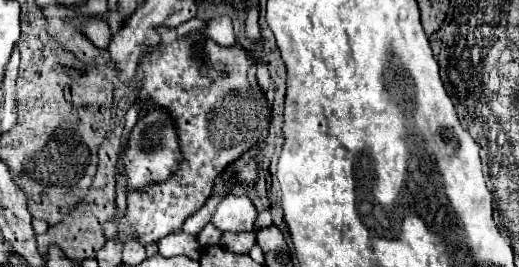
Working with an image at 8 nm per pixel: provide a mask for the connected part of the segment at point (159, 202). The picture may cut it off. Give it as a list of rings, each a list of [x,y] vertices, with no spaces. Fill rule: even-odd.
[[[178,38],[172,44],[158,44],[148,50],[138,66],[138,70],[142,70],[140,100],[150,100],[144,110],[160,106],[176,118],[180,148],[184,154],[184,166],[180,166],[178,174],[174,174],[168,182],[128,196],[126,234],[136,234],[142,246],[178,232],[184,220],[206,204],[220,170],[224,170],[232,158],[238,158],[244,150],[248,150],[248,146],[252,146],[252,142],[258,142],[268,132],[266,98],[258,86],[252,86],[246,80],[252,58],[248,58],[248,54],[238,46],[222,48],[210,40],[208,62],[212,66],[192,62],[192,54],[188,56],[188,42]],[[226,64],[228,78],[220,78],[220,66]],[[246,106],[250,106],[252,112],[246,112]]]

